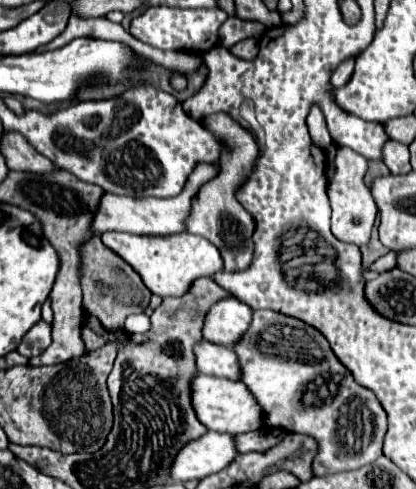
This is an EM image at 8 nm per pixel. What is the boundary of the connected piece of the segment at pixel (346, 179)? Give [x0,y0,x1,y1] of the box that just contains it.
[327,147,377,245]

